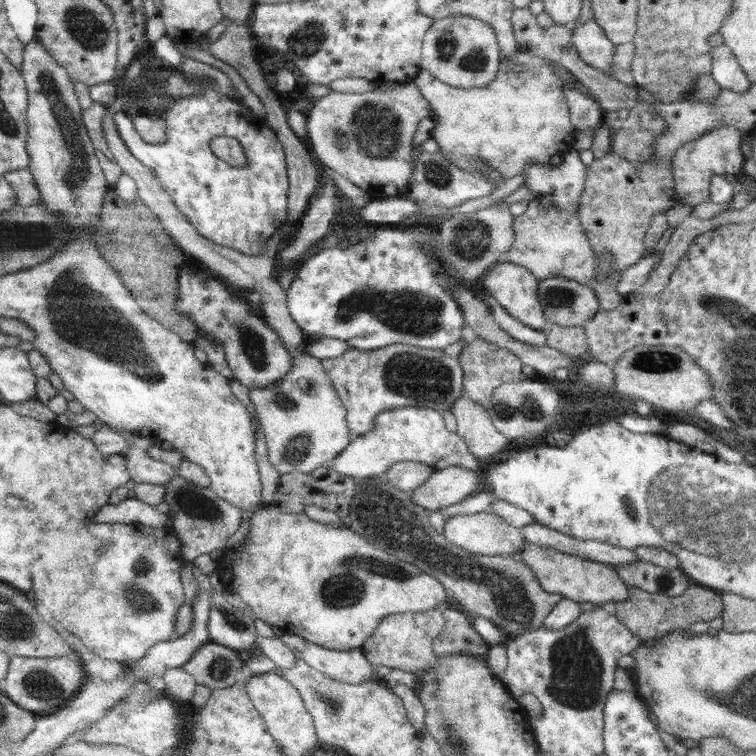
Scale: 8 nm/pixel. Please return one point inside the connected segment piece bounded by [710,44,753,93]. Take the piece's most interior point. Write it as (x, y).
(726, 72)

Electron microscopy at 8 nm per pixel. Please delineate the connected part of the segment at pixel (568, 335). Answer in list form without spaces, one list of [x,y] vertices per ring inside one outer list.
[[[556,323],[549,324],[546,331],[546,346],[568,353],[569,355],[587,355],[588,341],[582,326],[560,326]]]

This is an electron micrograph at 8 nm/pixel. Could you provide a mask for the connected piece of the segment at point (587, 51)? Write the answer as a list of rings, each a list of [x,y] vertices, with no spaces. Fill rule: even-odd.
[[[596,21],[581,22],[570,26],[573,34],[573,46],[576,47],[581,60],[600,70],[608,77],[613,77],[614,47],[604,35]]]

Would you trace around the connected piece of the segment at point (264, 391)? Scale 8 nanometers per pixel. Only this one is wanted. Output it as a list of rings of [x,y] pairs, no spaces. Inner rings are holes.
[[[300,352],[280,381],[266,388],[249,389],[249,398],[264,432],[269,460],[281,475],[294,471],[310,474],[328,465],[350,444],[344,405],[322,361],[311,354]]]

